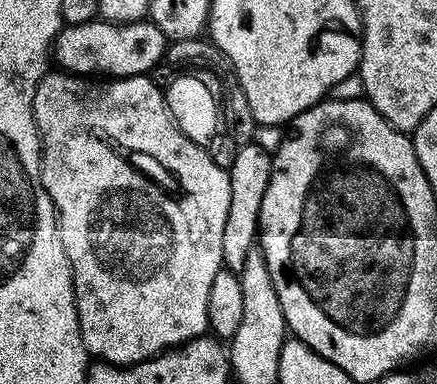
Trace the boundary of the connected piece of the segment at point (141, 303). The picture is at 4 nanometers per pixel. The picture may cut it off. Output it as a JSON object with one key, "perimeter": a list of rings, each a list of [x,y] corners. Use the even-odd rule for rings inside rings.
{"perimeter":[[[49,71],[45,73],[43,79],[38,83],[38,87],[34,91],[34,103],[32,104],[36,127],[42,134],[40,178],[44,184],[44,190],[50,195],[52,206],[56,209],[56,224],[60,230],[62,247],[66,251],[68,266],[72,268],[72,290],[76,296],[80,334],[89,355],[110,365],[136,365],[140,361],[149,361],[150,358],[156,357],[166,349],[182,347],[187,341],[192,341],[195,337],[205,336],[209,332],[206,303],[210,303],[210,283],[214,283],[214,275],[218,275],[218,271],[224,264],[222,259],[222,231],[226,231],[226,223],[222,223],[220,219],[216,221],[216,247],[210,249],[210,253],[204,253],[204,251],[198,253],[194,241],[192,239],[184,239],[186,233],[174,233],[174,237],[172,237],[172,233],[170,233],[172,229],[174,231],[184,231],[182,229],[182,221],[184,219],[180,217],[182,213],[178,213],[176,207],[188,207],[190,199],[194,199],[194,195],[190,191],[182,191],[180,195],[160,195],[156,189],[150,187],[150,181],[166,167],[166,163],[160,161],[160,159],[156,159],[146,169],[146,183],[144,183],[140,179],[140,167],[142,167],[142,157],[148,155],[148,151],[142,151],[138,147],[114,147],[114,143],[106,137],[104,127],[96,121],[96,109],[104,109],[104,103],[108,103],[108,107],[112,111],[116,111],[118,107],[124,107],[124,105],[130,107],[126,113],[130,113],[130,111],[160,111],[160,121],[164,121],[164,112],[168,109],[165,101],[165,90],[161,86],[156,86],[151,81],[152,79],[148,75],[117,77],[115,79],[89,79],[87,76],[73,75],[67,71]],[[170,239],[176,239],[178,247],[170,247],[172,245]]]}

